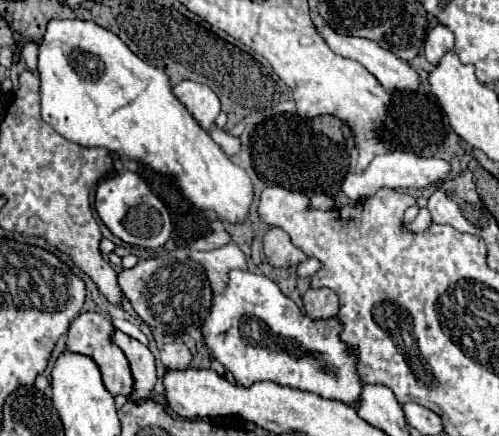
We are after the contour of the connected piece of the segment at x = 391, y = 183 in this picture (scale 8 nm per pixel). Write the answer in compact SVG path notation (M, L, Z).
M394 151L394 153L384 153L374 157L370 167L364 173L348 173L342 191L352 199L352 201L364 201L372 197L378 189L390 187L390 189L402 189L402 187L414 187L414 189L424 189L428 185L436 185L444 179L448 179L450 173L450 163L438 157L420 157L414 153L406 151Z

